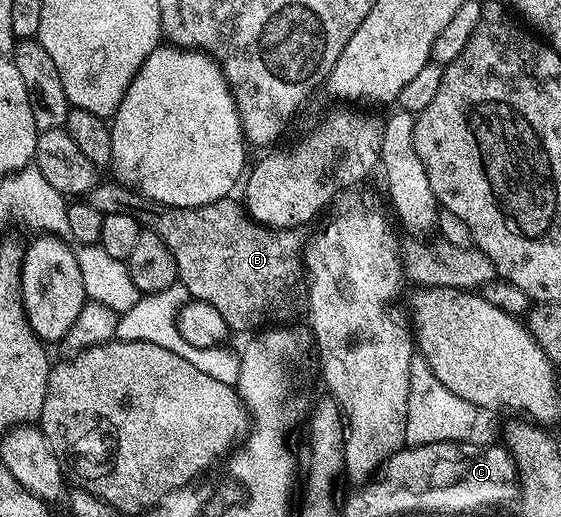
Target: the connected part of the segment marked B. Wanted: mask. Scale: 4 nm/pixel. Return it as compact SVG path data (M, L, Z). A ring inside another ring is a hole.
M103 180L94 186L94 190L88 194L88 200L92 207L96 207L96 211L101 213L127 213L132 215L132 219L136 219L142 224L143 230L160 235L160 239L164 239L164 247L168 247L168 251L172 251L172 259L176 259L176 267L178 268L178 281L183 287L190 292L191 298L195 301L203 301L208 303L208 307L216 307L216 311L220 311L220 315L224 318L227 330L234 331L239 329L240 332L249 334L251 331L261 331L267 327L278 327L283 323L290 323L294 316L304 309L304 237L298 229L267 229L265 226L257 224L250 220L246 211L241 204L238 205L234 199L223 199L213 201L207 205L200 207L172 207L171 205L162 205L158 201L150 201L144 194L138 190L130 188L129 185L123 185L117 180Z

